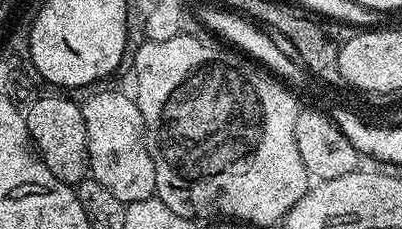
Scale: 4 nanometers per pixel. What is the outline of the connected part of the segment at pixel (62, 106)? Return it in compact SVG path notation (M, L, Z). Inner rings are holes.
M38 97L24 111L25 123L29 129L29 139L41 159L55 172L59 180L76 184L89 174L89 149L87 148L87 128L83 124L80 105L69 98Z

